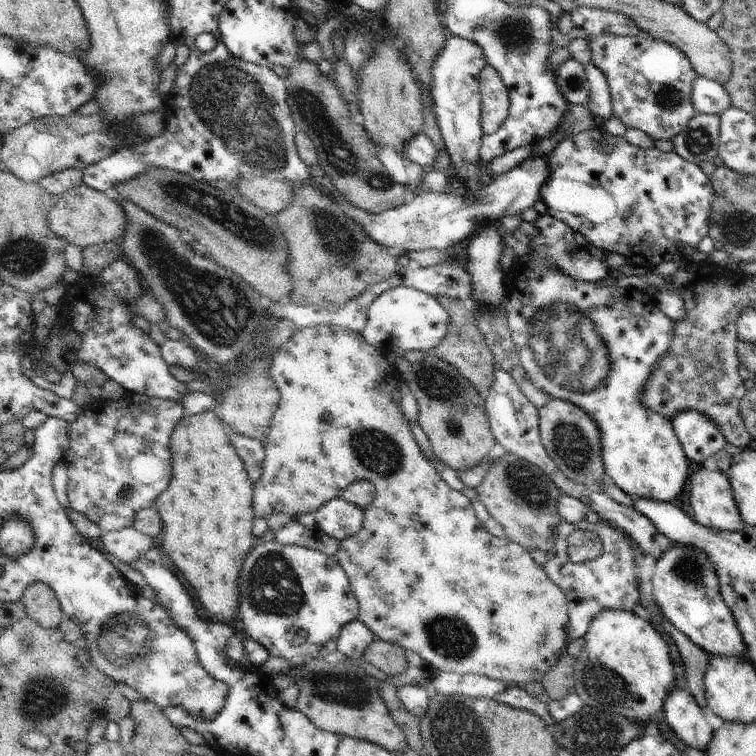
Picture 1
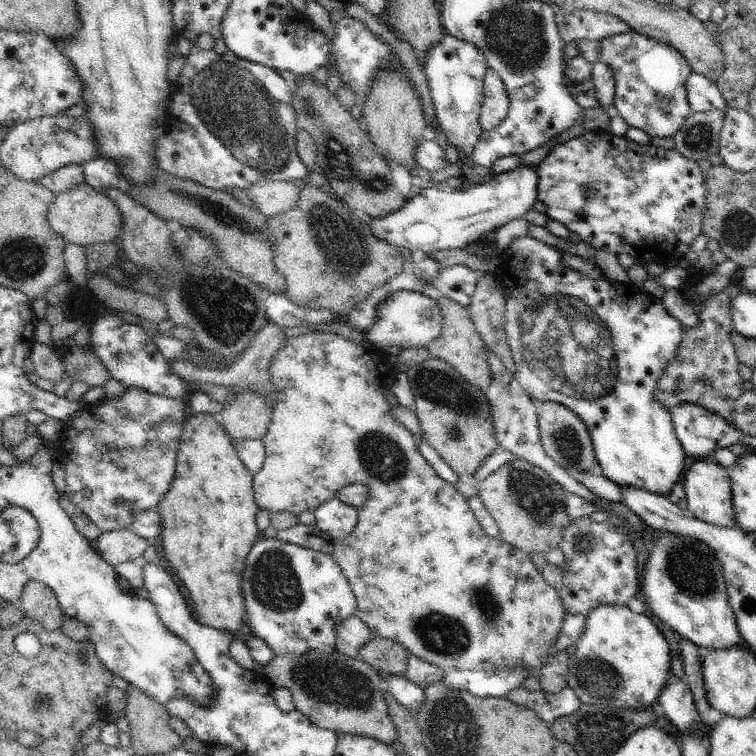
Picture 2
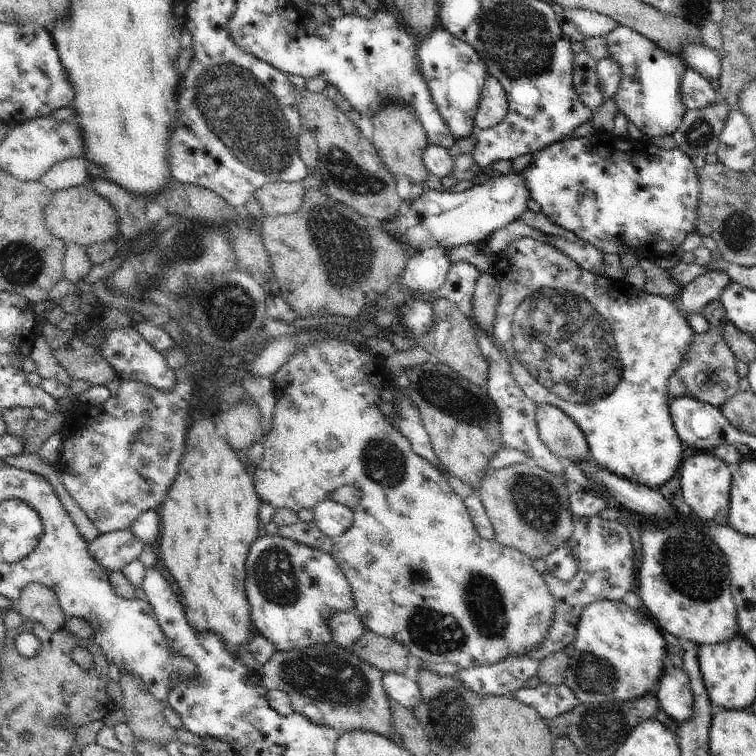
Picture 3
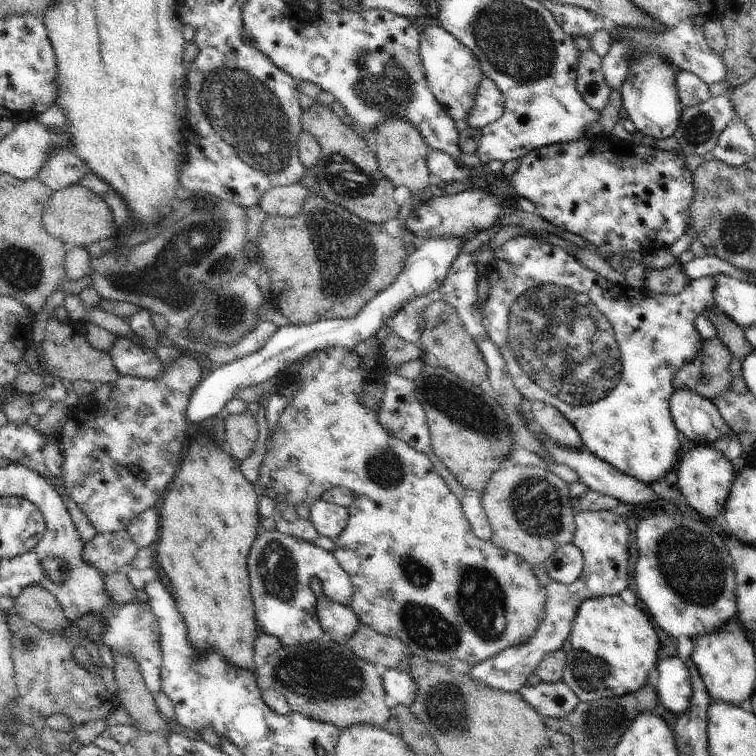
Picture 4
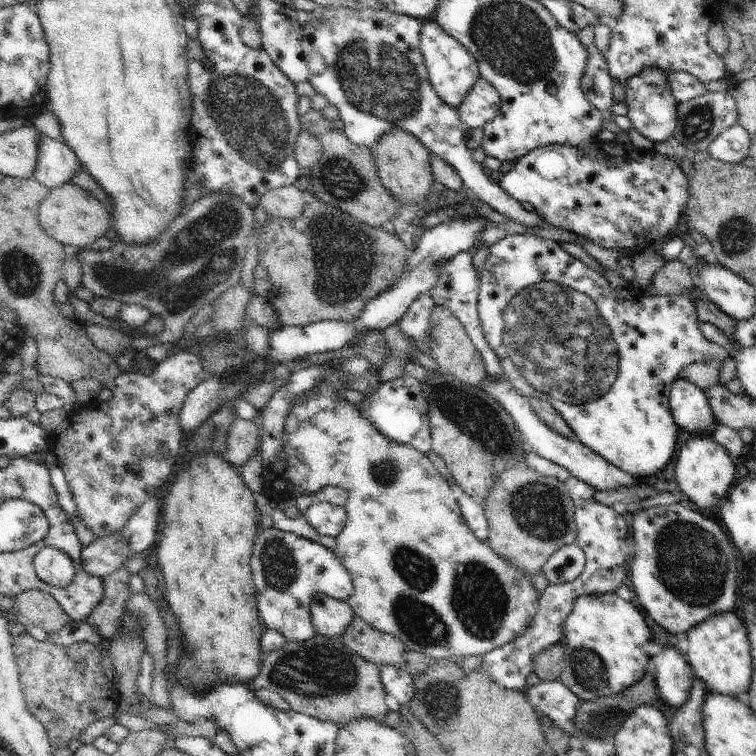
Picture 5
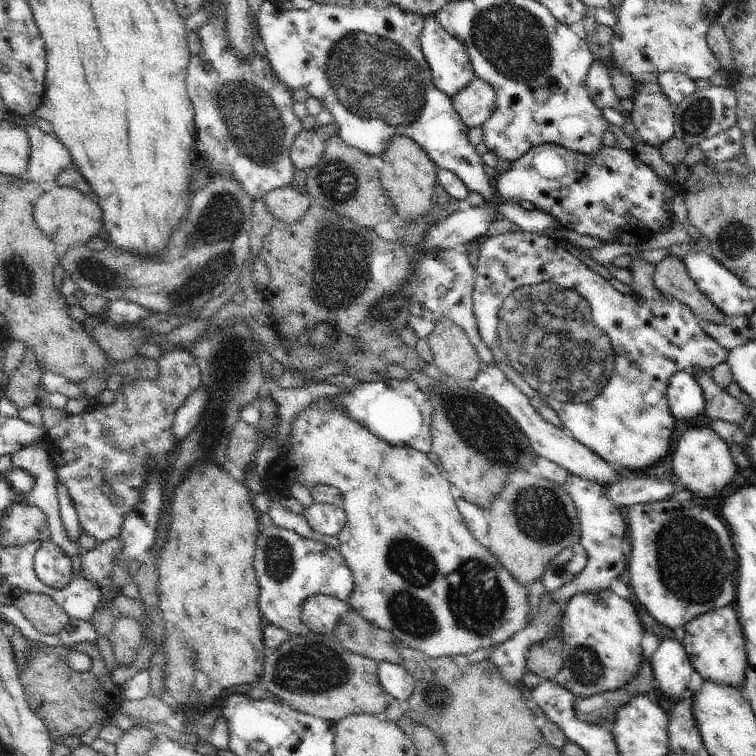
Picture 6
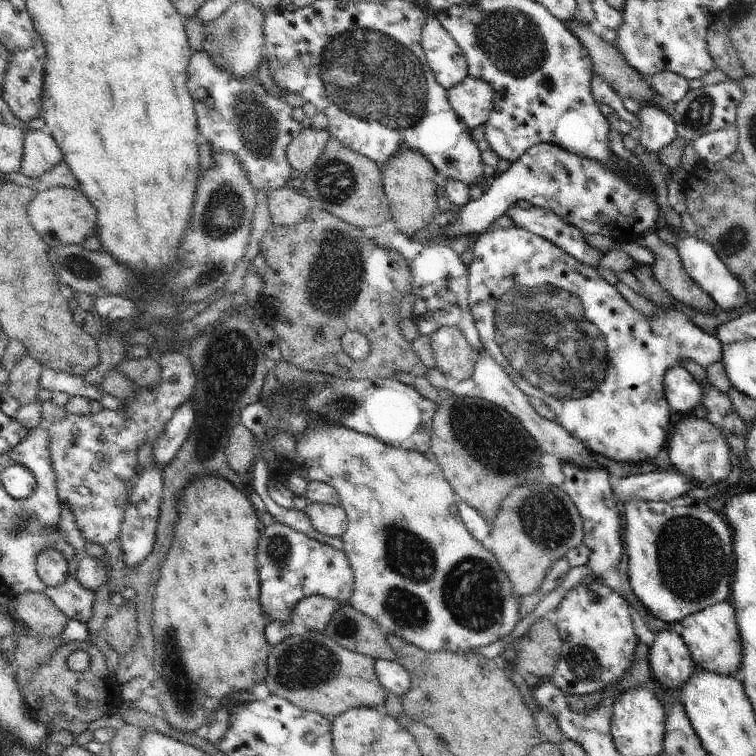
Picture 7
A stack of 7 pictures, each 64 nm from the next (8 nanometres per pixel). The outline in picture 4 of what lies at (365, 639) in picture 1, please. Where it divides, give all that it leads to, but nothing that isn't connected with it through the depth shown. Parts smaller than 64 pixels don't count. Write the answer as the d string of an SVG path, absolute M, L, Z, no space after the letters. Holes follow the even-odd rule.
M321 592L318 593L316 602L316 616L324 633L340 644L346 644L361 623L352 607L336 604L324 598Z

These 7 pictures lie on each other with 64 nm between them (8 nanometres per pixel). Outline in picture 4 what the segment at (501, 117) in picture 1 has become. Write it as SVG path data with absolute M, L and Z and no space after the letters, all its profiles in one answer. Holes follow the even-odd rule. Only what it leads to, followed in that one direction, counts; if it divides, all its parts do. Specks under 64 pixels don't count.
M488 77L480 81L475 104L476 106L472 107L472 112L466 118L468 126L472 128L482 130L504 114L505 100L502 91L496 86L496 82Z

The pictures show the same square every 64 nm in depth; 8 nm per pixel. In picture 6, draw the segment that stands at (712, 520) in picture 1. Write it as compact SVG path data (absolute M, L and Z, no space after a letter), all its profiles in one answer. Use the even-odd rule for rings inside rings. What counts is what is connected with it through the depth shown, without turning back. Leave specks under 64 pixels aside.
M708 422L688 426L684 434L678 438L671 458L675 478L682 488L692 492L694 501L716 498L730 485L736 474L737 466L732 460L730 445L712 430Z

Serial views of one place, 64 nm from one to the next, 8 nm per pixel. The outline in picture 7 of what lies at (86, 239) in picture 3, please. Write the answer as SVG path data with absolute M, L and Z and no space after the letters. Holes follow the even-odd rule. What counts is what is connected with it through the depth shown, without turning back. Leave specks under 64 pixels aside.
M50 187L48 190L38 191L28 205L28 220L48 246L67 247L80 245L94 234L96 210L82 192L66 187Z

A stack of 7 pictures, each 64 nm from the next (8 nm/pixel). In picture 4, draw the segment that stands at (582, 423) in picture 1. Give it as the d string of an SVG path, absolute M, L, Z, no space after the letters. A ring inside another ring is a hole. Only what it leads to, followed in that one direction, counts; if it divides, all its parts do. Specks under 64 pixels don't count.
M532 401L533 419L538 424L539 429L544 432L550 442L556 442L556 446L564 448L574 448L580 450L584 448L582 438L578 430L564 418L563 414L551 404L540 401Z

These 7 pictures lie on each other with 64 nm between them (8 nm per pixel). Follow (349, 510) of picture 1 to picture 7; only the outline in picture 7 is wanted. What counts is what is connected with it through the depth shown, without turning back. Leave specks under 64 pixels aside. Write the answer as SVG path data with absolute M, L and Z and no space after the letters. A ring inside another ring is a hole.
M310 503L304 513L310 518L312 528L322 534L341 537L348 526L348 517L341 505Z

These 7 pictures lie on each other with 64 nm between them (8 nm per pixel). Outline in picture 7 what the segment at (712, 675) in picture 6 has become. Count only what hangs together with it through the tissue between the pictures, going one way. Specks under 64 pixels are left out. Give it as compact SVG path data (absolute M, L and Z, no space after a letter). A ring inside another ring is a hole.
M720 602L690 614L682 620L678 629L698 670L708 670L720 676L741 677L743 646L732 602Z

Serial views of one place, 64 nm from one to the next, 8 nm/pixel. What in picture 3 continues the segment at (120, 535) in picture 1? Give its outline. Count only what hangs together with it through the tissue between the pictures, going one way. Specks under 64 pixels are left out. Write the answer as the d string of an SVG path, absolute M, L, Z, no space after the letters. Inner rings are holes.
M131 529L112 531L106 534L100 533L94 540L88 543L88 554L106 570L121 571L124 566L128 566L130 562L138 559L142 554L142 550L146 544L142 540L138 540L132 534Z

